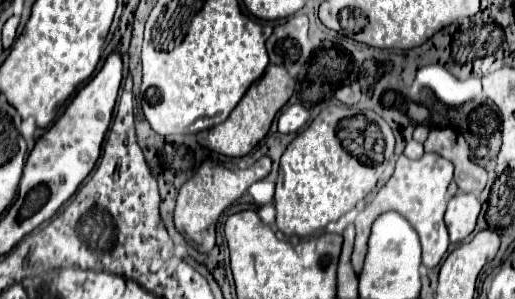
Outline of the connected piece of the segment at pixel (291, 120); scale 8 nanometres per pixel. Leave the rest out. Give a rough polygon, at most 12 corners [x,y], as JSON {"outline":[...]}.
{"outline":[[303,104],[285,108],[279,116],[278,132],[291,134],[305,126],[309,112]]}

